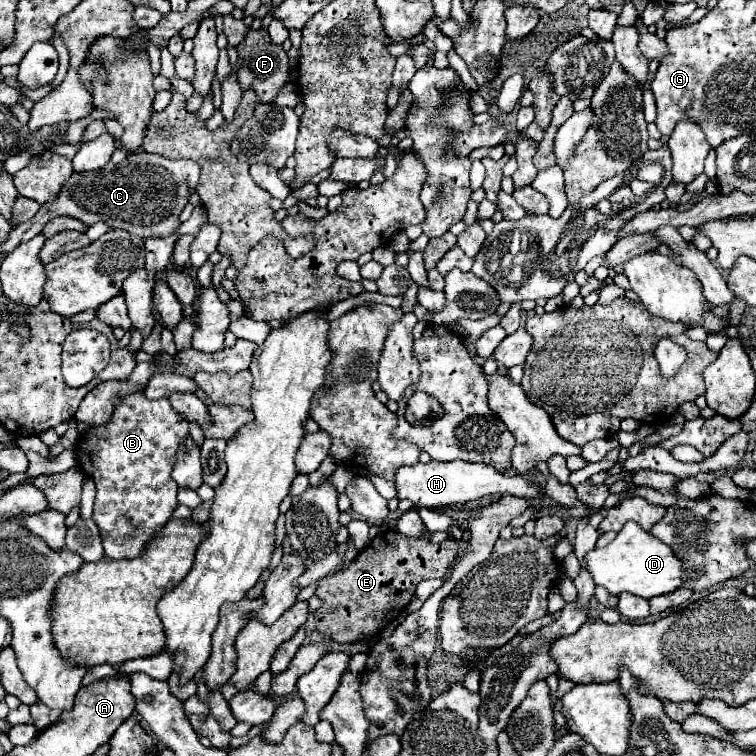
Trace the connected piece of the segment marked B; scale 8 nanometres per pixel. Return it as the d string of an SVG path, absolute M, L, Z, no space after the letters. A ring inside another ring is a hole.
M131 393L123 397L123 403L113 411L113 417L107 425L91 427L85 435L81 435L77 443L79 465L85 475L95 479L97 485L97 501L93 507L93 519L101 529L101 539L105 547L105 555L111 559L131 559L141 555L143 545L171 519L177 509L177 491L179 485L171 479L171 471L175 465L175 455L183 445L183 439L189 433L189 423L175 413L167 399L147 399L143 393Z

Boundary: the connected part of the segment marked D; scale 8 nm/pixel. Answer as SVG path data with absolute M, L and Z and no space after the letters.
M627 521L619 535L607 547L589 551L585 561L597 585L605 587L613 595L629 591L645 599L667 595L671 591L681 589L687 573L683 561L673 553L673 549L657 537L653 537L651 533L643 531L635 521Z

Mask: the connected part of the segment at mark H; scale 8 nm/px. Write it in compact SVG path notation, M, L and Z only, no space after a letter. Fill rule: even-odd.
M429 461L429 463L417 463L411 467L401 467L397 471L397 497L409 499L417 507L441 507L441 505L457 505L457 503L469 503L475 499L481 499L485 495L513 495L521 499L535 499L541 495L539 485L523 475L505 475L493 469L491 465L483 463L467 463L467 461Z

